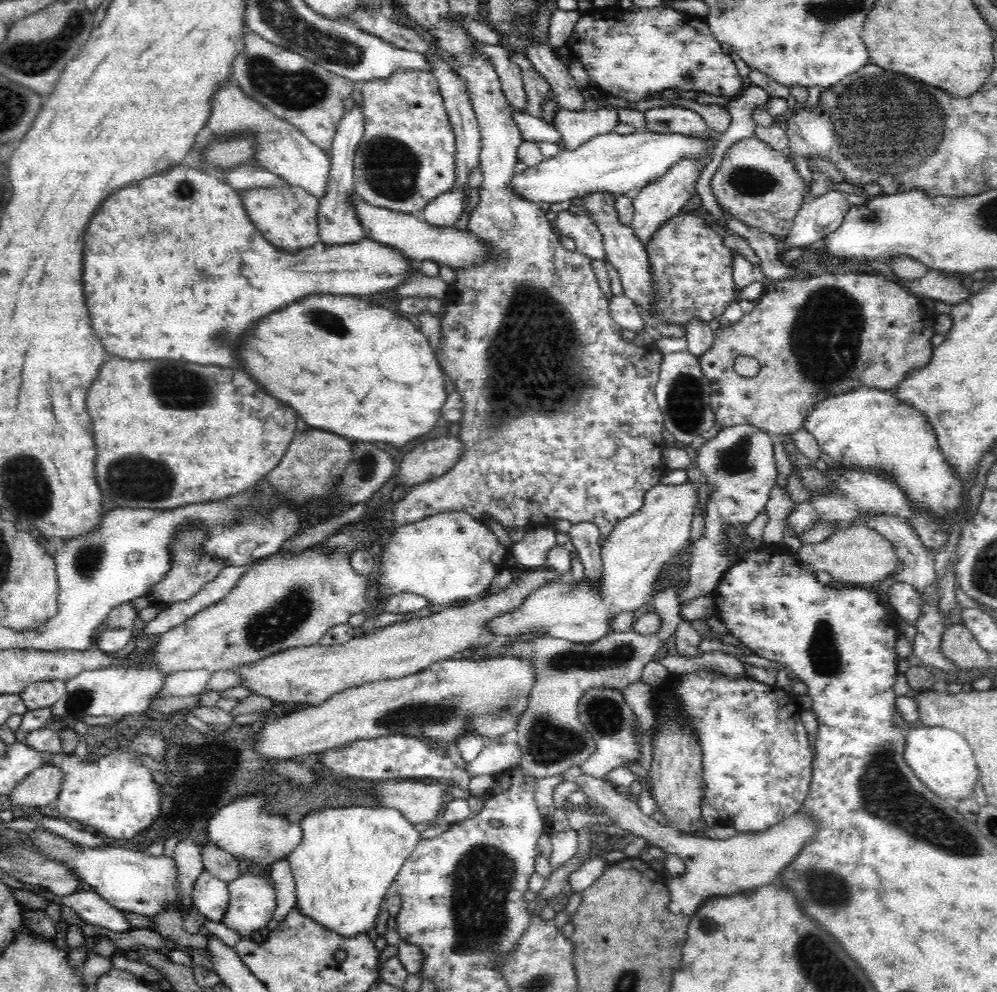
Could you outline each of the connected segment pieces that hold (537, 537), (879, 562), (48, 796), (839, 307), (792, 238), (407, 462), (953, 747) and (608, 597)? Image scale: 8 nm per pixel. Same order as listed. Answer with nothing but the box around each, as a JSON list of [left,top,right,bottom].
[[511,525,557,568],[796,525,902,586],[9,766,61,809],[698,271,935,435],[782,190,848,249],[396,435,462,488],[904,726,980,801],[496,484,698,643]]

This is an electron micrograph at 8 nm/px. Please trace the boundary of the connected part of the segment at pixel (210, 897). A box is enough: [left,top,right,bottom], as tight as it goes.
[192,872,230,923]

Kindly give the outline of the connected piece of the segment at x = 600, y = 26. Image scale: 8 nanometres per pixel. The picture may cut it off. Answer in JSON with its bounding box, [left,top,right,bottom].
[566,5,742,102]

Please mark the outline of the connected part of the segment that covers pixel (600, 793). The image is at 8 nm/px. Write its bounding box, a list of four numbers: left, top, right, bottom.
[559,766,818,918]

